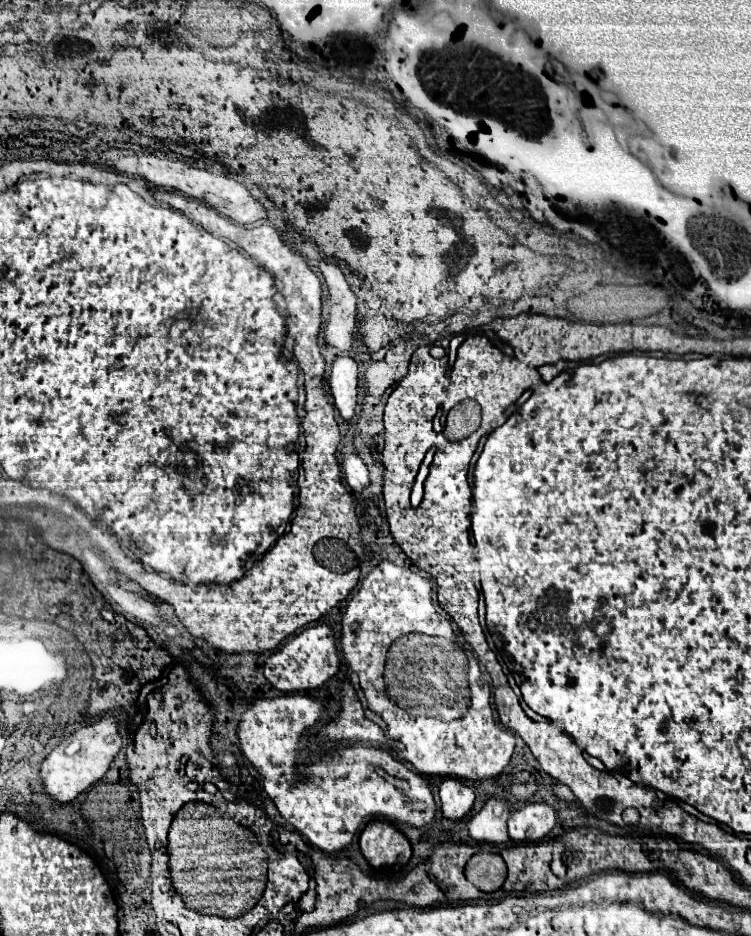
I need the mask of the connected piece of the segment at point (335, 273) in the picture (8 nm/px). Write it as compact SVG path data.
M320 261L318 269L324 275L328 289L328 327L324 331L324 339L328 345L348 351L356 327L356 297L340 267Z

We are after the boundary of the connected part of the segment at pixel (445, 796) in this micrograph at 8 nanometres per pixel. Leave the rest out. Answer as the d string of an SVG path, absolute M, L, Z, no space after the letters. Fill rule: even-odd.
M444 779L444 783L440 785L440 803L442 815L446 819L458 821L472 809L474 791L460 783L458 779Z

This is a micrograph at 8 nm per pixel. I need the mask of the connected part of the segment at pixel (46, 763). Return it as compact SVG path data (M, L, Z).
M102 717L96 723L80 727L68 739L52 749L52 753L40 765L40 781L48 797L66 805L74 801L82 791L86 791L92 783L104 777L108 765L122 749L122 741L118 735L118 721L114 717Z

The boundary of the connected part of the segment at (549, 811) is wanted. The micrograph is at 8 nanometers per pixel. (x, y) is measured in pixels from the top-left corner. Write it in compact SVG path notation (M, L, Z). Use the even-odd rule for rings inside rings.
M528 803L508 819L508 835L514 843L536 843L556 825L554 809L542 803Z

